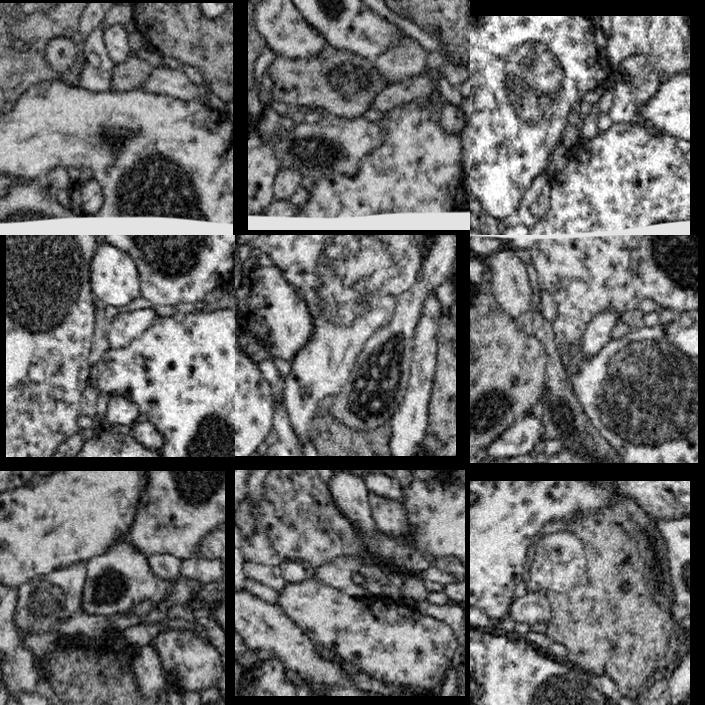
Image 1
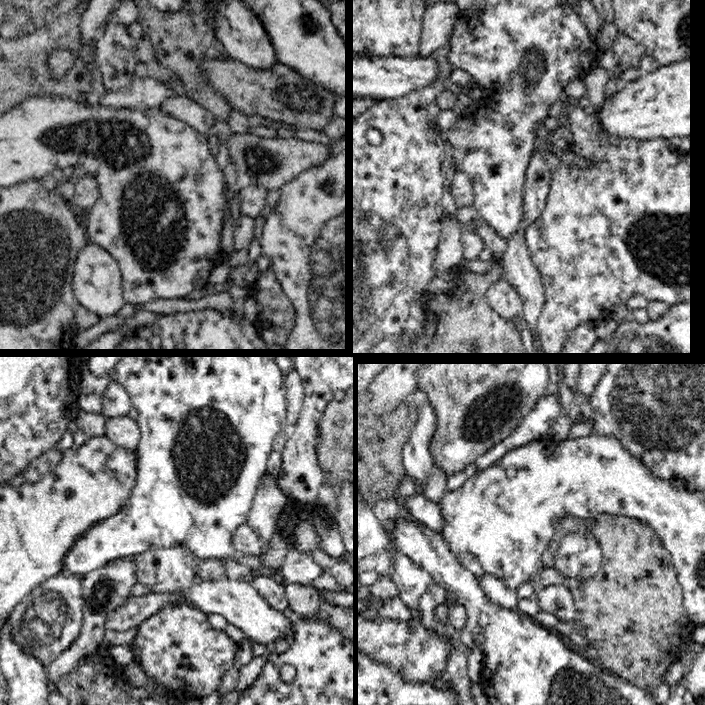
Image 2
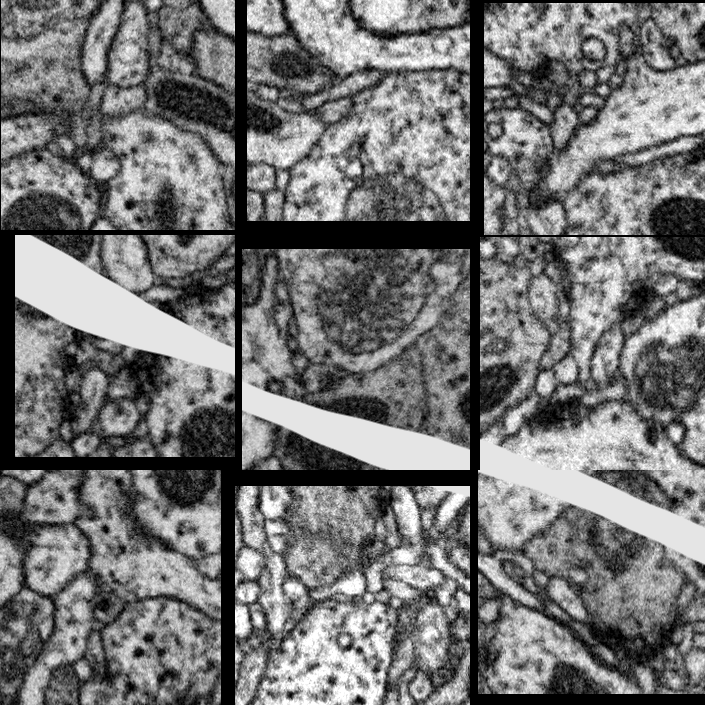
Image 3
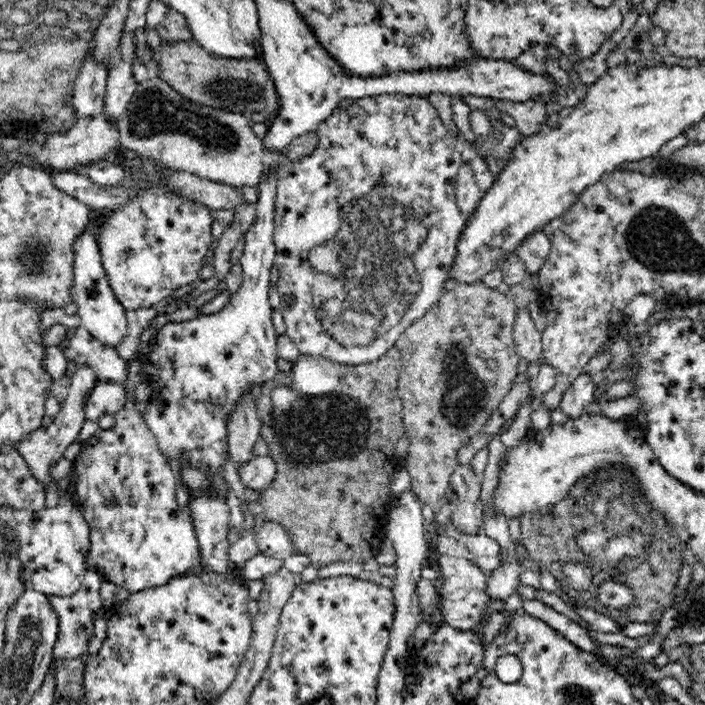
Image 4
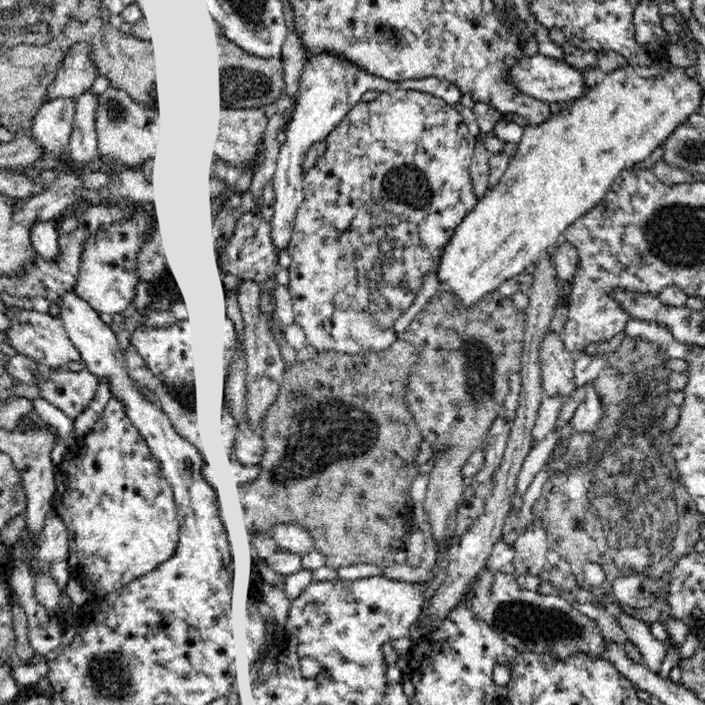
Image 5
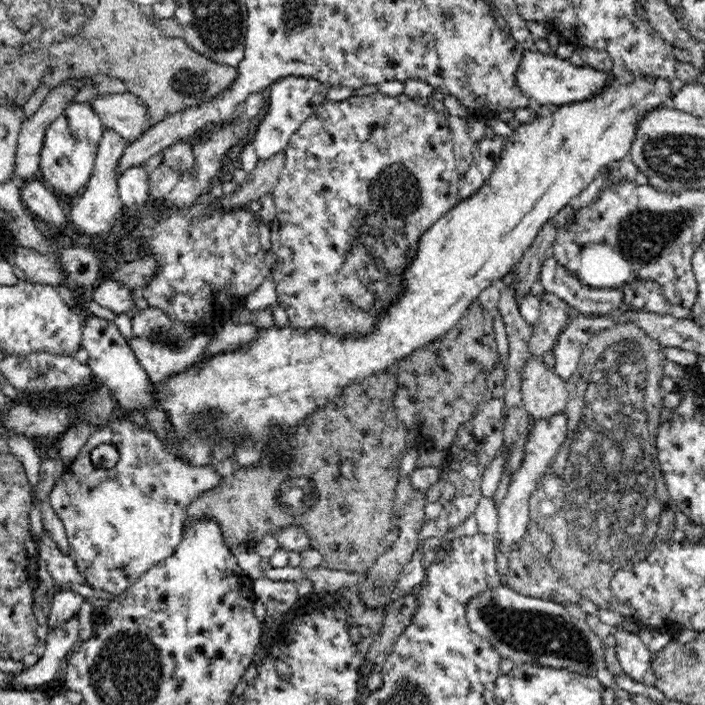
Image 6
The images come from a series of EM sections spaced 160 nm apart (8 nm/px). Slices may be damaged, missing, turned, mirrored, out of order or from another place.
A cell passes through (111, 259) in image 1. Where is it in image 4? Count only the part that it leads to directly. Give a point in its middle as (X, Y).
(102, 314)

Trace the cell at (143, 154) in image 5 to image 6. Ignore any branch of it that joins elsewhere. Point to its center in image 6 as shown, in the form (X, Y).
(128, 115)

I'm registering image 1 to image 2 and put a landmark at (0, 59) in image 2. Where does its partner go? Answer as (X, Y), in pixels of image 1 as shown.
(5, 51)

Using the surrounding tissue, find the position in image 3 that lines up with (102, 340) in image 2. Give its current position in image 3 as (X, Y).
(114, 353)

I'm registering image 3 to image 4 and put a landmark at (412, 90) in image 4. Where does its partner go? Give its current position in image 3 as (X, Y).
(430, 60)

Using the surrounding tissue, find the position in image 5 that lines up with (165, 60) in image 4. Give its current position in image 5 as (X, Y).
(137, 63)

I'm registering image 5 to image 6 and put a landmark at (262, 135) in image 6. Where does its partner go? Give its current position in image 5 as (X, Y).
(290, 132)

